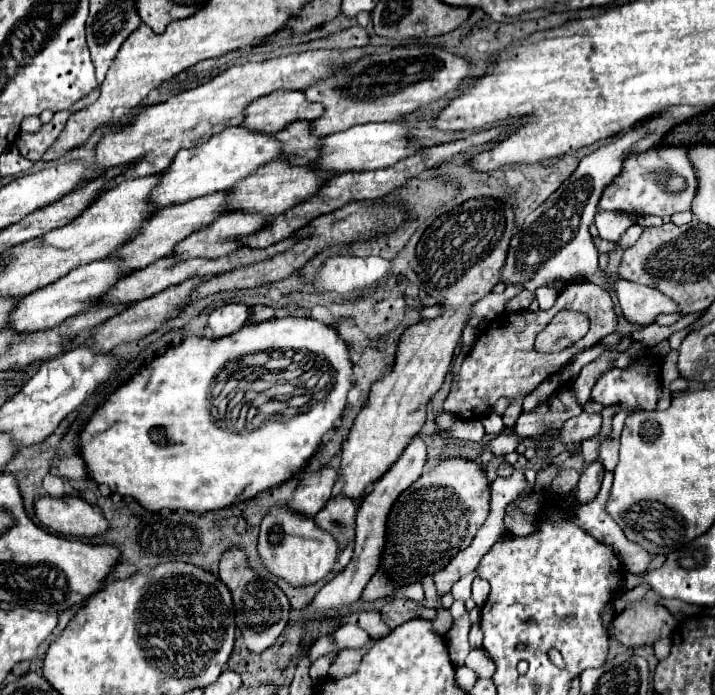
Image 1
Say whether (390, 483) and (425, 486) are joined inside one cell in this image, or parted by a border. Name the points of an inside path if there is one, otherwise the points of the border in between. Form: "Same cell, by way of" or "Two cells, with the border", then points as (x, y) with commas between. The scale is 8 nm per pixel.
Two cells, with the border (381, 562), (385, 549), (387, 520), (390, 511), (394, 503), (399, 499), (399, 496), (414, 481), (417, 481), (427, 468)

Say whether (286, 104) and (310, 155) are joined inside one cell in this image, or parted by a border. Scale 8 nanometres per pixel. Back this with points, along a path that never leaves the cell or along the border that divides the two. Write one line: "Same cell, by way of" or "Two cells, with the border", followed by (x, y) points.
Two cells, with the border (275, 136), (278, 131), (292, 123), (298, 121), (311, 122)

